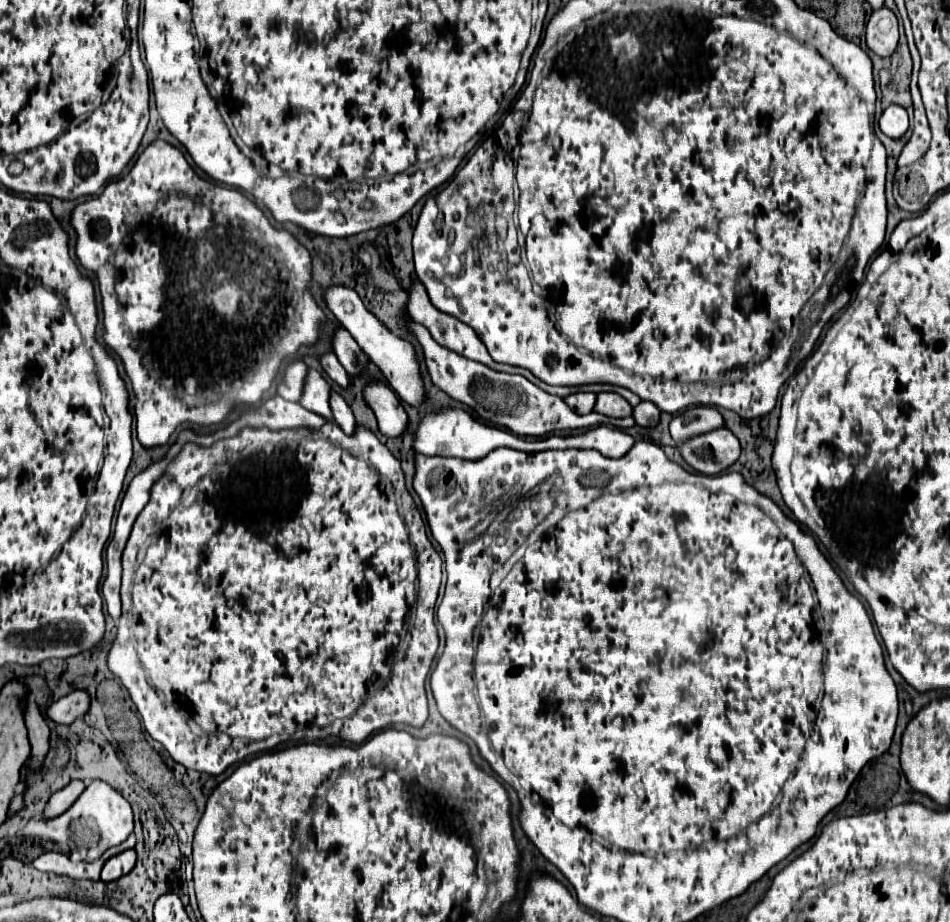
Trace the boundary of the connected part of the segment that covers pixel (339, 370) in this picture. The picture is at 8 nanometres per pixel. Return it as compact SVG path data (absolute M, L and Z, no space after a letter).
M326 352L326 354L322 354L320 358L318 358L318 362L320 362L320 366L324 368L324 372L336 382L336 384L340 384L340 386L348 386L348 374L346 374L346 370L342 368L342 364L338 362L338 358L334 356L334 352Z

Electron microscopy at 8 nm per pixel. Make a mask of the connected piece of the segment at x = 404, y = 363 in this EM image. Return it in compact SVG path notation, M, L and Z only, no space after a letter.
M330 286L330 288L324 290L324 302L326 302L328 310L336 316L336 320L352 334L352 338L358 342L358 346L368 354L368 358L382 370L382 374L386 376L390 388L404 402L408 402L412 406L422 406L424 404L424 386L422 386L422 378L420 378L420 368L418 368L414 346L410 342L402 340L400 336L392 334L384 324L380 324L376 320L376 316L372 316L366 310L366 306L362 304L362 300L358 298L358 294L352 288Z

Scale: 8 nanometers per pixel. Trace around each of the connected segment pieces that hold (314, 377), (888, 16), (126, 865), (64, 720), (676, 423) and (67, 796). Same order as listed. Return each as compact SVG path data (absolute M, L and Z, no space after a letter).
M308 368L300 404L302 404L306 410L316 412L316 414L324 416L326 420L332 420L332 418L330 418L328 398L330 398L330 386L328 386L328 382L320 376L320 372L316 372L314 368Z
M886 6L872 12L866 24L866 44L878 56L888 58L898 46L898 20Z
M126 850L126 852L118 854L118 856L112 856L112 858L104 864L100 880L102 880L102 882L118 880L120 876L128 874L128 872L134 868L134 864L136 864L136 852L134 852L134 850Z
M74 690L72 694L52 702L46 708L46 718L56 724L72 724L78 716L84 716L90 708L90 698L84 690Z
M694 406L672 418L670 434L672 434L674 442L680 444L682 440L688 440L690 436L698 436L702 432L710 432L720 426L724 426L724 420L716 408Z
M72 780L68 786L54 792L48 800L48 808L44 810L44 816L54 818L54 816L60 816L62 812L66 812L66 808L70 808L74 804L74 800L78 800L78 796L82 794L84 788L86 788L86 784L82 780Z

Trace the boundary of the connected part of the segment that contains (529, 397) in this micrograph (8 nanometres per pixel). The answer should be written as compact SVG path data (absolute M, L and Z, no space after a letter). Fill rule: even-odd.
M402 316L402 318L406 322L406 330L412 332L422 346L424 364L428 368L428 376L430 376L432 384L438 386L440 390L444 390L450 398L470 406L486 422L502 426L518 436L544 436L544 434L558 432L558 430L594 428L594 426L602 426L602 424L614 426L614 428L634 426L632 418L608 418L608 416L602 416L598 412L590 412L590 414L580 416L572 408L568 408L562 398L540 390L538 386L528 382L524 376L496 372L482 362L468 360L452 350L446 350L430 336L430 332L422 324L410 320L408 316Z

